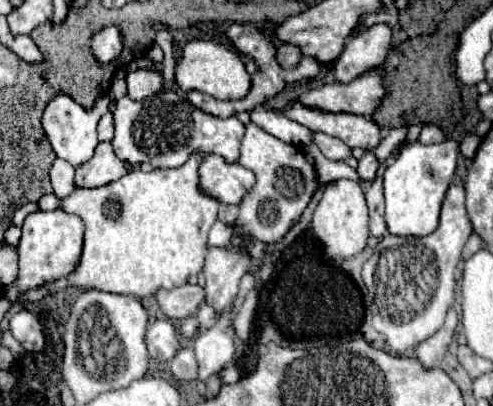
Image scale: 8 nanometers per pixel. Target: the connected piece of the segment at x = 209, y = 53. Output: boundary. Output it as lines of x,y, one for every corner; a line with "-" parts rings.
191,40
185,44
181,60
175,66
175,84
183,92
199,90
211,94
217,100
237,100
245,96
251,84
251,76
245,72
245,64
233,50
227,50
221,44
205,42
205,40

